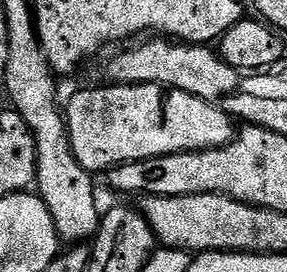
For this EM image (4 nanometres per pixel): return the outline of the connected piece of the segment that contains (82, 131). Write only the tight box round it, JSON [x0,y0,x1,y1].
[68,84,235,172]

